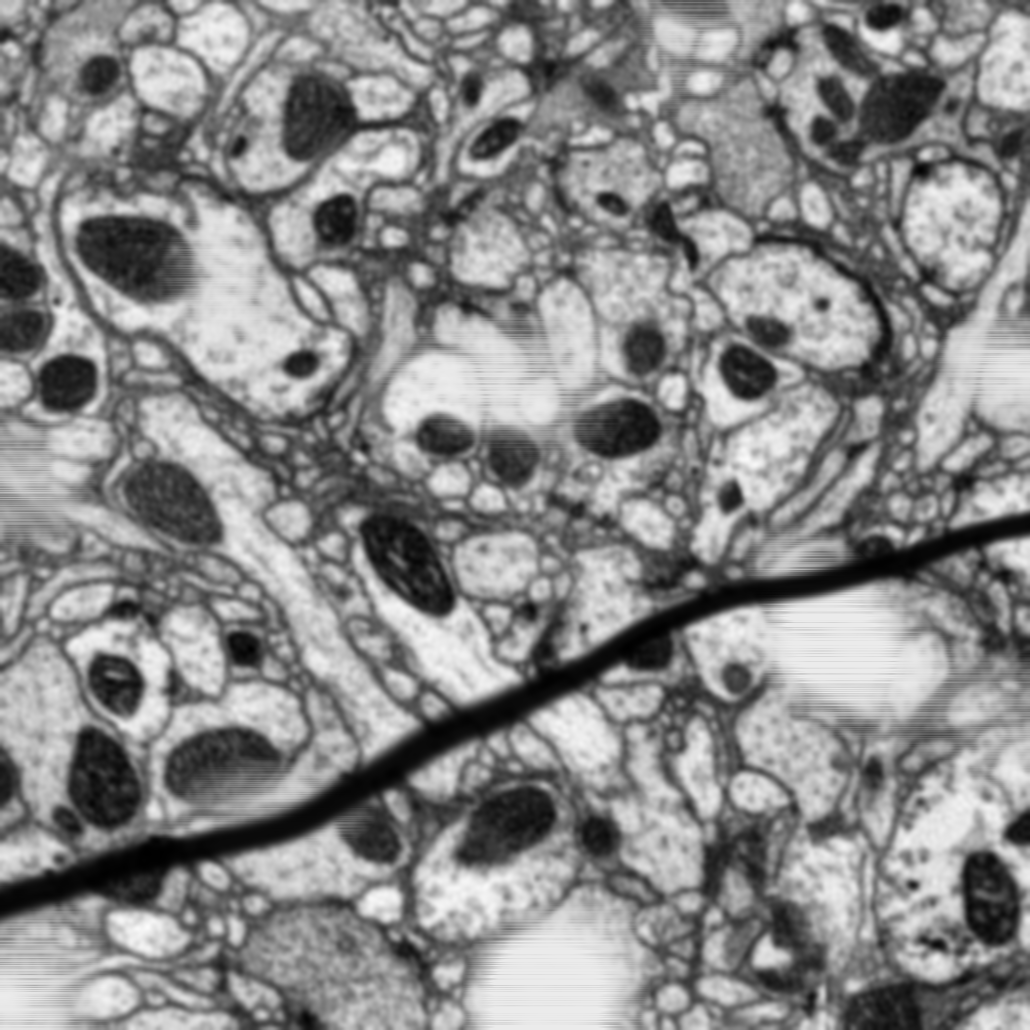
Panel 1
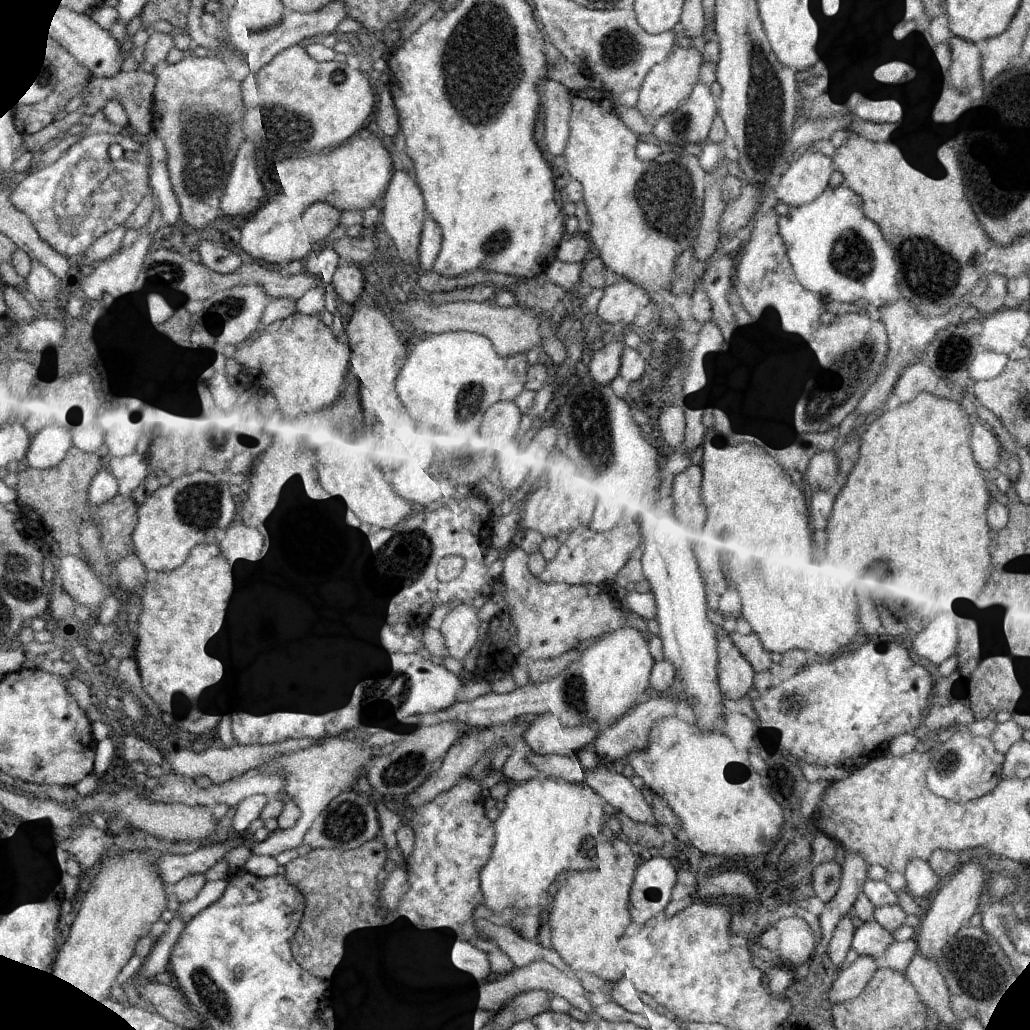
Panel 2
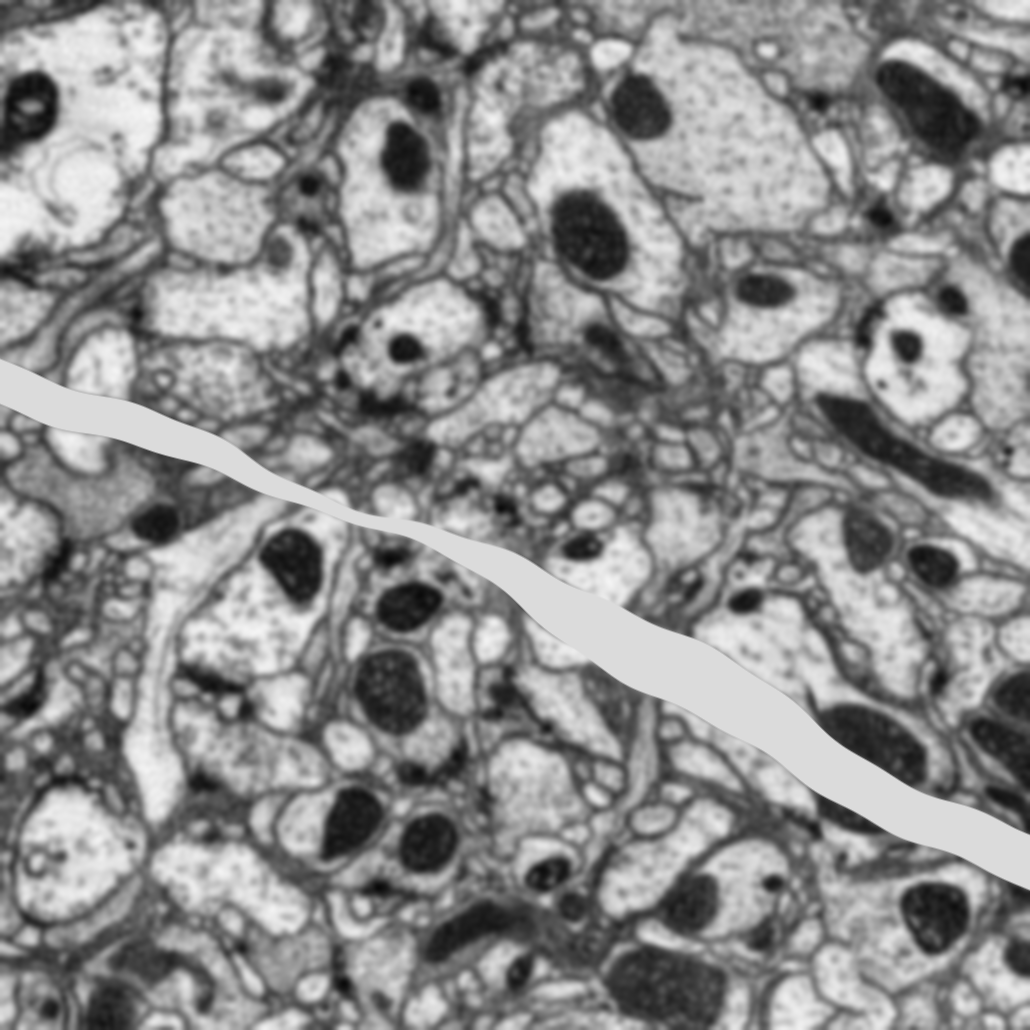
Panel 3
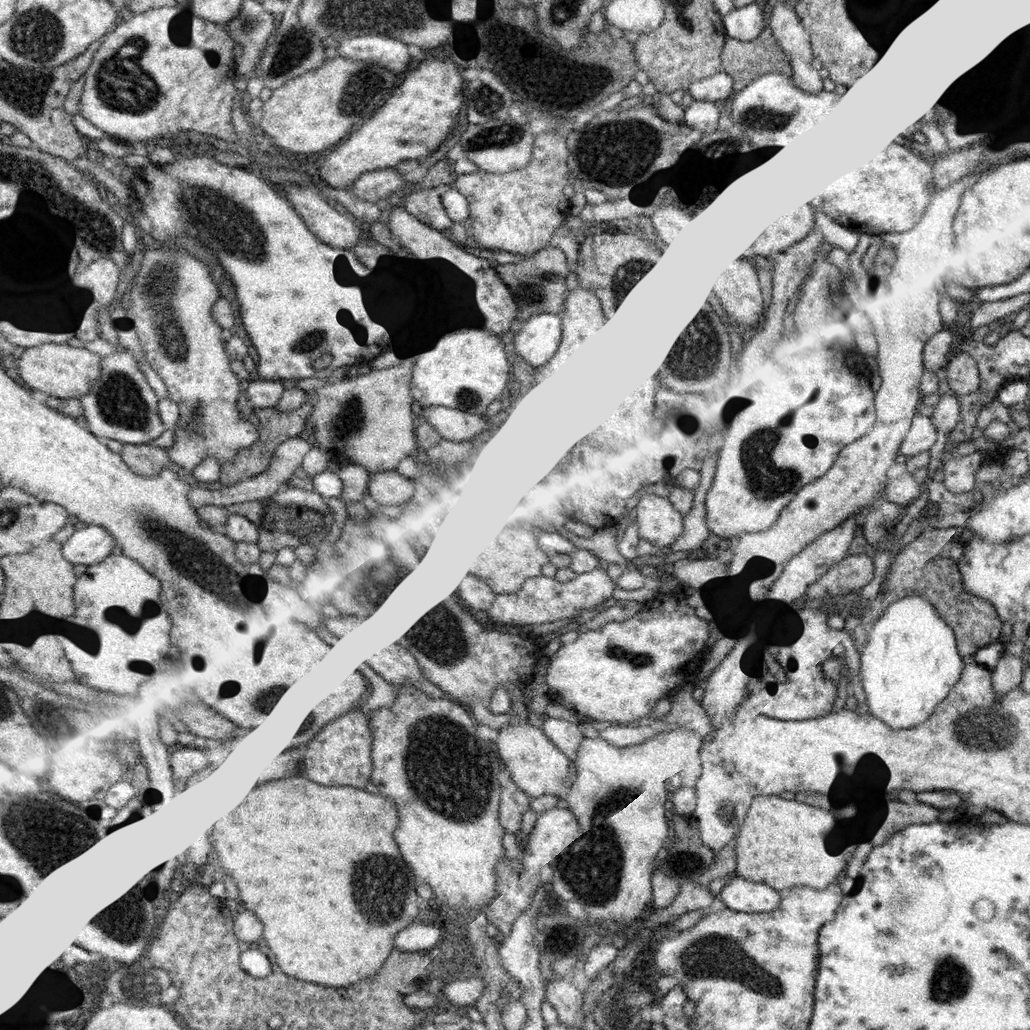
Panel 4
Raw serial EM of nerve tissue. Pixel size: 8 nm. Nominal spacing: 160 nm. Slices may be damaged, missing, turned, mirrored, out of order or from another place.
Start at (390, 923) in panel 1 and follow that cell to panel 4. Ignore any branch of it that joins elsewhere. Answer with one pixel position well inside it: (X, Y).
(418, 937)

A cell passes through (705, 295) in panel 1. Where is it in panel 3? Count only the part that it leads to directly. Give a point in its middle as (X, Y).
(350, 749)

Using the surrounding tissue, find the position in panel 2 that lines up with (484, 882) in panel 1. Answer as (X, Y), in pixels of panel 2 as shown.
(872, 699)

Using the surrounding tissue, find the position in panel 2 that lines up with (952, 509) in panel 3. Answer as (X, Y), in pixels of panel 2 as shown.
(739, 139)

